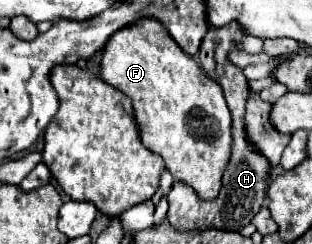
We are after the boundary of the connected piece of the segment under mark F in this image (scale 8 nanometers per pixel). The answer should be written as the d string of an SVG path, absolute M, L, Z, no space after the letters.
M139 18L135 24L113 34L103 48L101 78L133 100L135 120L143 144L163 156L165 166L171 170L175 180L189 184L205 200L215 198L219 194L221 176L231 154L231 114L221 86L205 76L199 62L183 52L179 44L175 44L163 24L155 18Z

